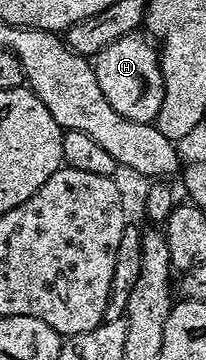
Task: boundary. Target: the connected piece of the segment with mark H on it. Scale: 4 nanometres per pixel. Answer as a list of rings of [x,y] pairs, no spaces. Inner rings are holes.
[[[144,32],[128,33],[115,43],[103,47],[92,62],[95,71],[95,79],[99,79],[99,87],[106,97],[107,103],[132,121],[146,123],[156,122],[159,115],[159,107],[163,103],[165,94],[165,80],[161,74],[161,59],[159,49],[144,37]]]

